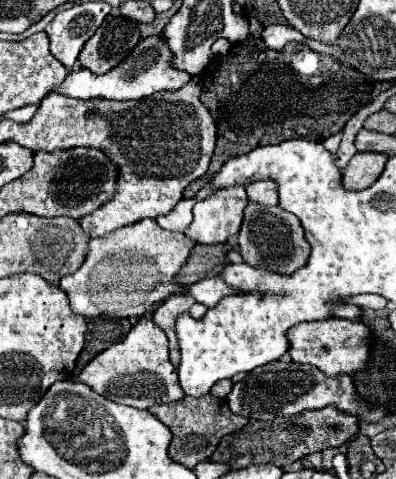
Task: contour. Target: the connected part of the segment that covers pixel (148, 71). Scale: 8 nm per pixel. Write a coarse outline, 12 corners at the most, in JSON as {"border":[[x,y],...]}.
{"border":[[162,36],[110,72],[70,72],[50,90],[78,100],[140,100],[178,90]]}

